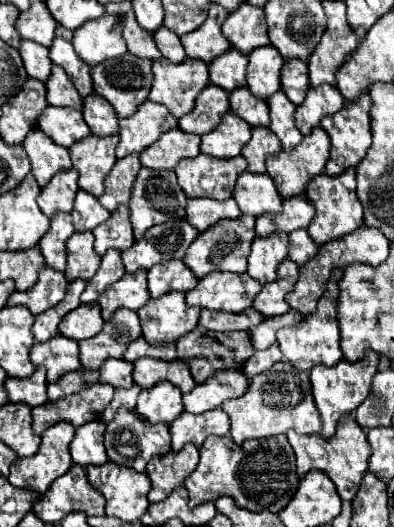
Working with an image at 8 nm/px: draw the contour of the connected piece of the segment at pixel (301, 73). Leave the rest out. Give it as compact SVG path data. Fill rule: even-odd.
M285 63L283 65L283 93L291 103L301 105L309 91L307 63Z

